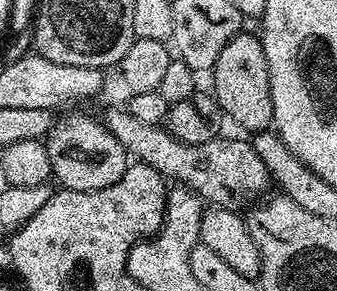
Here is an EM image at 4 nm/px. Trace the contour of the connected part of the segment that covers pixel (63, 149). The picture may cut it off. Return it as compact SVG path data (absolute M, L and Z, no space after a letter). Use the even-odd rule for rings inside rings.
M74 114L67 122L55 121L44 141L53 181L64 190L96 192L100 188L108 188L124 176L128 165L128 155L120 140L116 140L116 136L112 136L97 117Z

